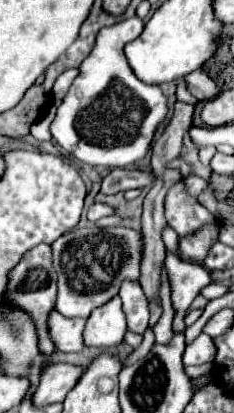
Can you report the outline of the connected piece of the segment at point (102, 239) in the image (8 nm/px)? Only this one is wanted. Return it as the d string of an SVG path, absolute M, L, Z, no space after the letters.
M73 228L53 244L53 266L57 270L57 306L63 316L87 318L95 308L119 294L123 280L139 282L143 260L143 234L133 228Z

